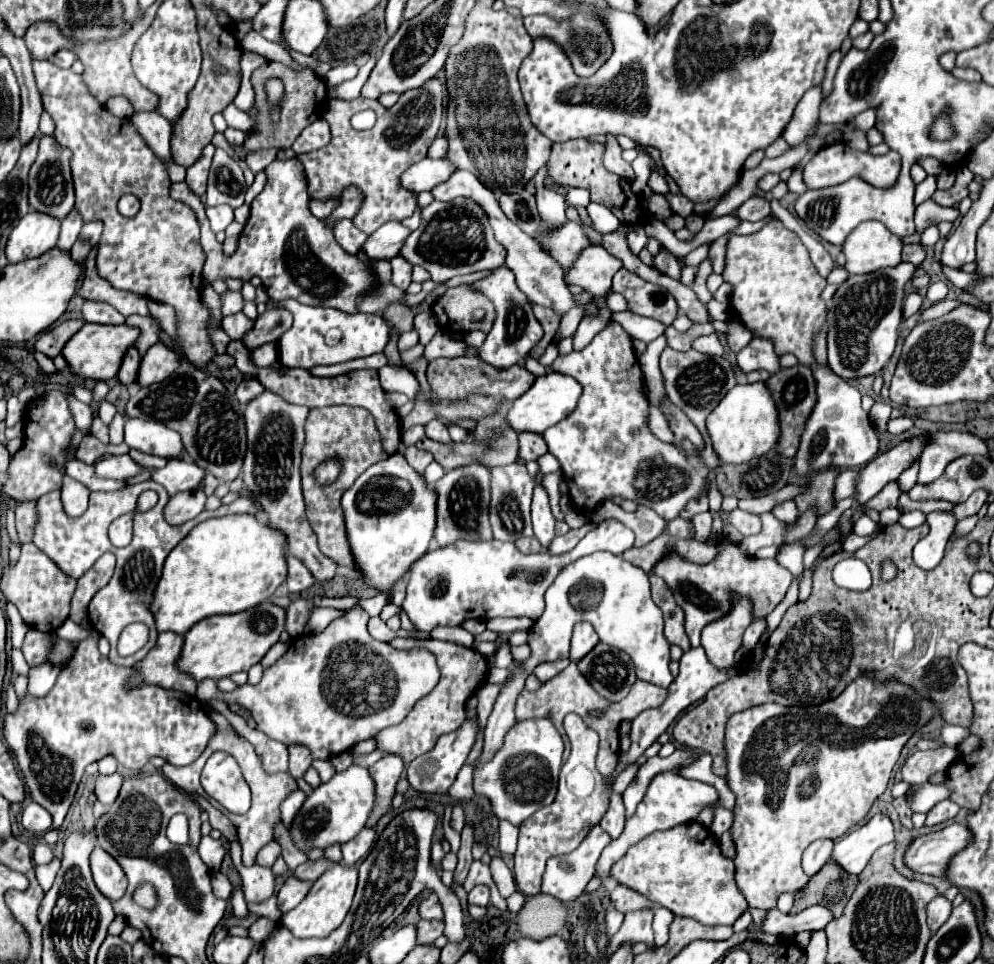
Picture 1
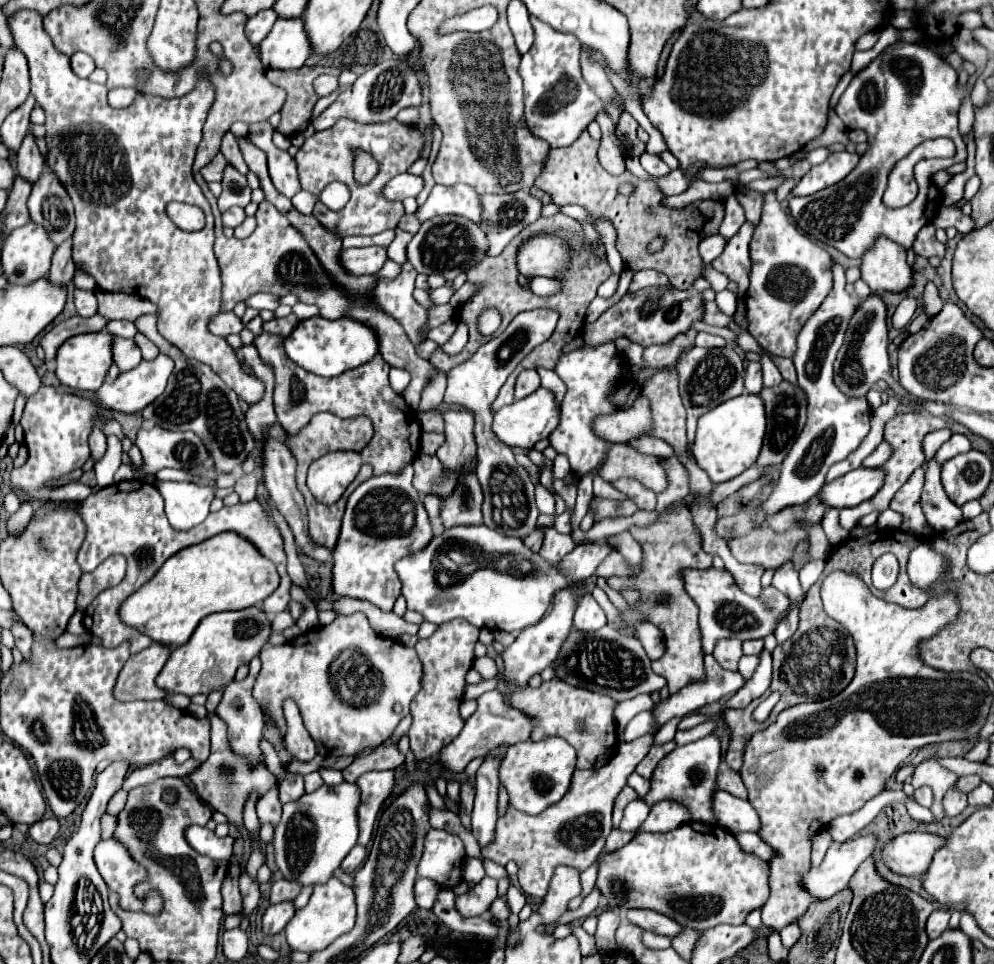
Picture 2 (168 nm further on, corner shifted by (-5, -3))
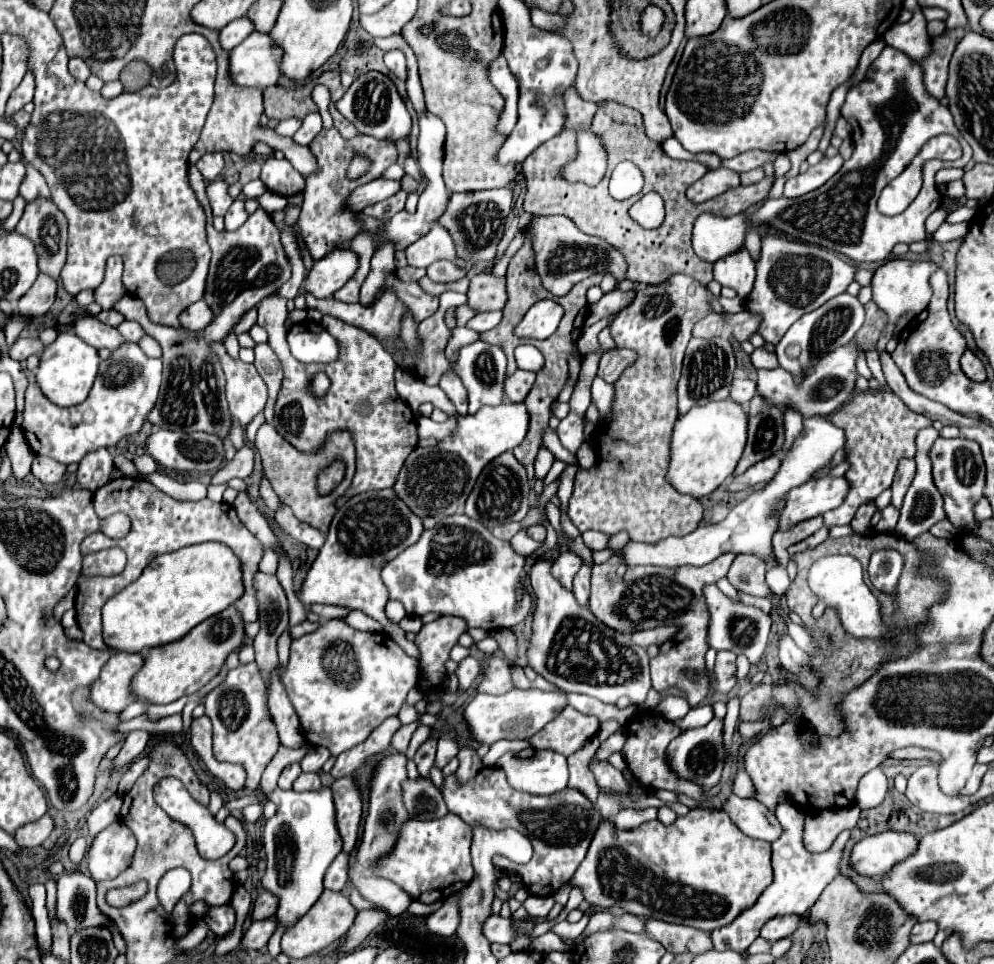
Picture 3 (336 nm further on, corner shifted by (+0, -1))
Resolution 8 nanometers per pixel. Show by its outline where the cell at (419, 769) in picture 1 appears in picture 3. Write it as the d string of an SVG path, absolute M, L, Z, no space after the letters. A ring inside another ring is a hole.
M511 689L505 695L483 695L477 693L477 697L467 705L465 709L465 719L469 723L469 729L473 733L473 737L479 743L495 743L499 739L529 739L535 735L535 731L541 731L551 719L557 717L557 713L561 709L567 707L567 695L563 691L541 691L541 689Z

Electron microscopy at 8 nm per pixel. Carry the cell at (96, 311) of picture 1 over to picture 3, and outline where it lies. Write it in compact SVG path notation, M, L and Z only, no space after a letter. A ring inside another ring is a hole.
M123 321L123 323L117 327L117 331L119 331L127 341L131 341L131 343L137 343L141 337L145 337L141 325L135 323L135 321Z

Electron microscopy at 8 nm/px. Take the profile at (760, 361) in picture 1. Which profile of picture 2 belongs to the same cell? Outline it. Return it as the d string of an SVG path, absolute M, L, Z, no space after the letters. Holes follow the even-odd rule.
M750 361L746 367L746 391L748 393L760 393L762 389L762 367L758 361Z

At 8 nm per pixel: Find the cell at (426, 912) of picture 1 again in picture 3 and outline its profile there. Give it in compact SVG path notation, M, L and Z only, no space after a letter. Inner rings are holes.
M491 915L483 925L483 933L491 943L505 943L505 945L509 945L521 935L519 927L515 927L511 919L503 919L501 915Z

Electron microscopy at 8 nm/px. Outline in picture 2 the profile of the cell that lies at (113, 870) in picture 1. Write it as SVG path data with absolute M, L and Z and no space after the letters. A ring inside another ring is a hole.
M116 839L100 841L94 849L94 861L110 891L118 893L123 905L130 904L130 911L136 909L132 905L137 903L134 885L144 879L144 867L140 867Z

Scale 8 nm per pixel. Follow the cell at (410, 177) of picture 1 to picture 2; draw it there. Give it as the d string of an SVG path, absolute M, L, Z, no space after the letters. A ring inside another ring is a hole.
M402 173L386 183L384 195L390 201L404 201L406 197L416 197L422 189L424 189L422 177L412 175L412 173Z

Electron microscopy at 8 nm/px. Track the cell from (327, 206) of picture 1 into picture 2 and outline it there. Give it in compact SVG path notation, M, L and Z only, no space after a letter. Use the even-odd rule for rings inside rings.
M300 191L298 195L292 197L292 205L294 205L300 213L306 213L306 215L312 213L312 209L314 209L314 201L316 201L316 199L314 199L308 191Z

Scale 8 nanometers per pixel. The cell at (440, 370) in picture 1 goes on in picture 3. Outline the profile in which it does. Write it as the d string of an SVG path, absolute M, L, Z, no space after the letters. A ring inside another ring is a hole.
M517 369L513 375L509 375L505 379L505 393L507 393L509 401L511 403L521 403L527 397L527 393L531 391L533 381L535 381L535 373L533 371Z

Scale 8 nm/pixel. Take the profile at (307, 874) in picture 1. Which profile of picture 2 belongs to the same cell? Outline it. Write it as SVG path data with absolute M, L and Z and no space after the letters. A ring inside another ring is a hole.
M280 879L276 883L272 883L272 891L270 891L270 903L282 903L282 901L292 901L298 897L298 893L302 891L300 883L296 881L288 881L288 879Z

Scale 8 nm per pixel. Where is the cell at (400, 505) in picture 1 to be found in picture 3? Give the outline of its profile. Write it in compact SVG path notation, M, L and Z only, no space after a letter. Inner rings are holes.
M393 489L381 491L365 491L361 495L351 497L333 517L329 525L327 539L319 549L317 559L311 563L303 585L297 593L299 601L309 607L315 603L325 605L341 605L347 609L359 609L365 615L377 619L385 633L407 653L419 659L419 649L415 649L413 641L405 639L405 631L387 621L385 617L385 603L387 587L381 581L381 569L387 561L399 555L403 549L419 541L423 533L423 523L417 515L409 511L409 507L395 495Z

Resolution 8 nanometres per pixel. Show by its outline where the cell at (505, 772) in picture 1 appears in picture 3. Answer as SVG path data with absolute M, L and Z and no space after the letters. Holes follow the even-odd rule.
M523 749L505 753L497 765L507 773L509 783L525 793L551 795L567 787L567 757L557 751Z

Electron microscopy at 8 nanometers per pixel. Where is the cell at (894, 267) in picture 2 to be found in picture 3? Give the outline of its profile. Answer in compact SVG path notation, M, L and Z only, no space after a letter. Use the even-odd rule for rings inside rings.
M893 259L887 261L885 265L881 265L875 271L873 277L873 301L877 303L877 307L881 311L887 313L889 323L895 325L901 317L909 315L915 317L917 313L921 313L923 309L927 309L929 301L931 301L931 273L935 273L939 269L937 263L933 261L907 261L907 259Z

